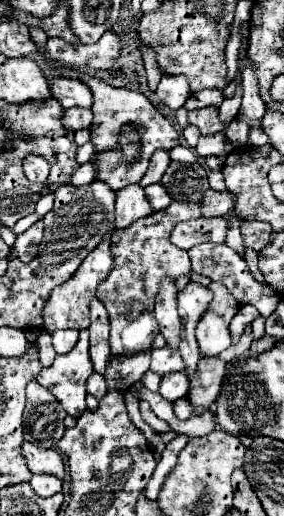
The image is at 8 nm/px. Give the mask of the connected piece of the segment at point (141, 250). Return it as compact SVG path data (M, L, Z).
M171 202L165 210L141 218L123 230L113 232L111 254L115 258L115 266L111 274L97 286L97 298L105 304L109 312L109 324L111 324L109 342L113 356L135 356L151 350L153 338L159 334L159 326L153 314L159 282L167 276L179 278L191 272L189 256L171 244L169 234L175 228L175 224L199 216L201 216L199 204Z

